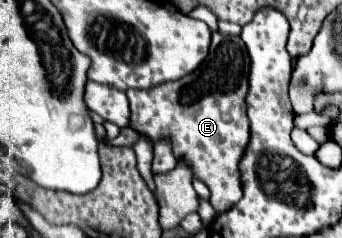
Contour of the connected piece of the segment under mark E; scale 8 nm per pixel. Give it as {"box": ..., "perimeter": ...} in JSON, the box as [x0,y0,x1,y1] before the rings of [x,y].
{"box":[128,33,250,213],"perimeter":[[[212,33],[212,45],[208,57],[202,61],[202,65],[172,83],[162,83],[150,89],[128,89],[128,101],[132,105],[130,109],[130,127],[138,131],[140,135],[148,137],[152,143],[154,141],[168,141],[172,147],[174,157],[184,161],[188,169],[192,169],[192,175],[200,181],[204,181],[212,193],[210,203],[216,209],[216,213],[228,211],[236,201],[242,197],[242,187],[240,187],[240,169],[238,163],[244,155],[244,149],[250,141],[248,135],[248,117],[246,117],[246,91],[248,91],[248,53],[246,45],[240,37],[232,35],[222,35],[222,33]]]}

